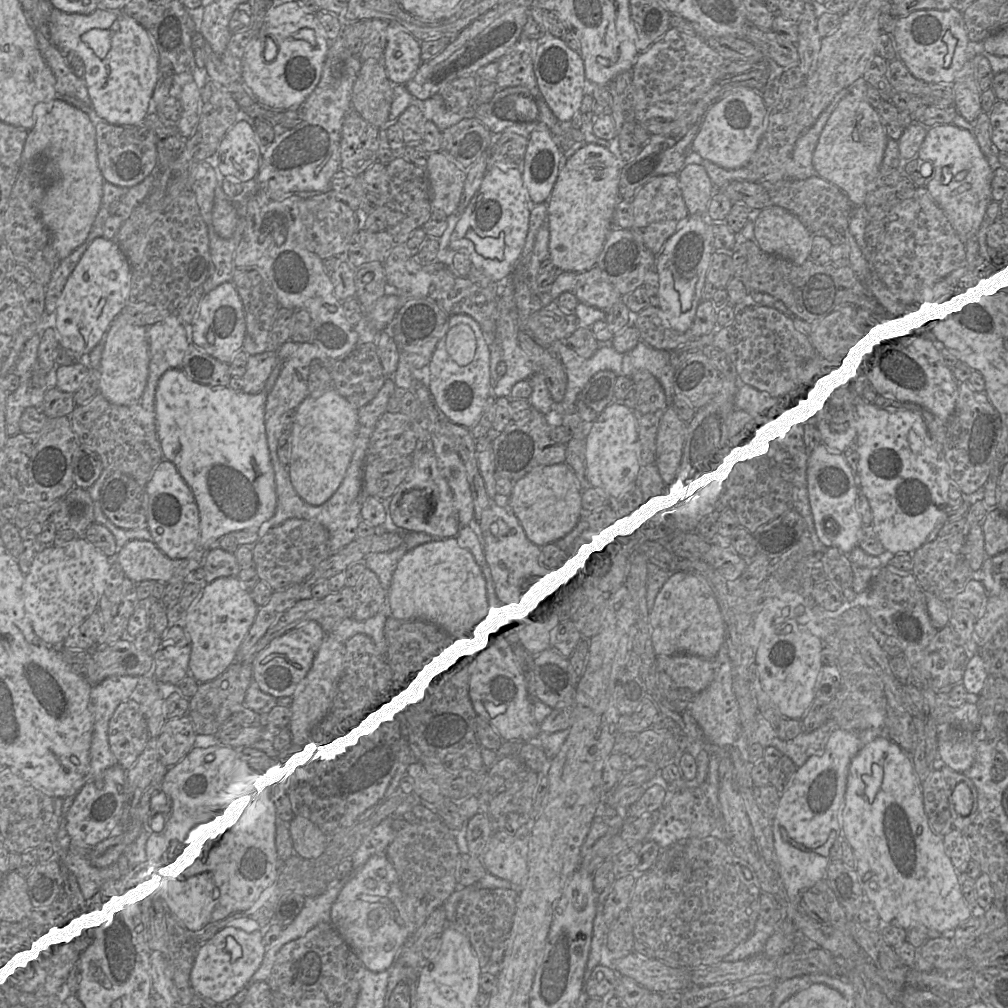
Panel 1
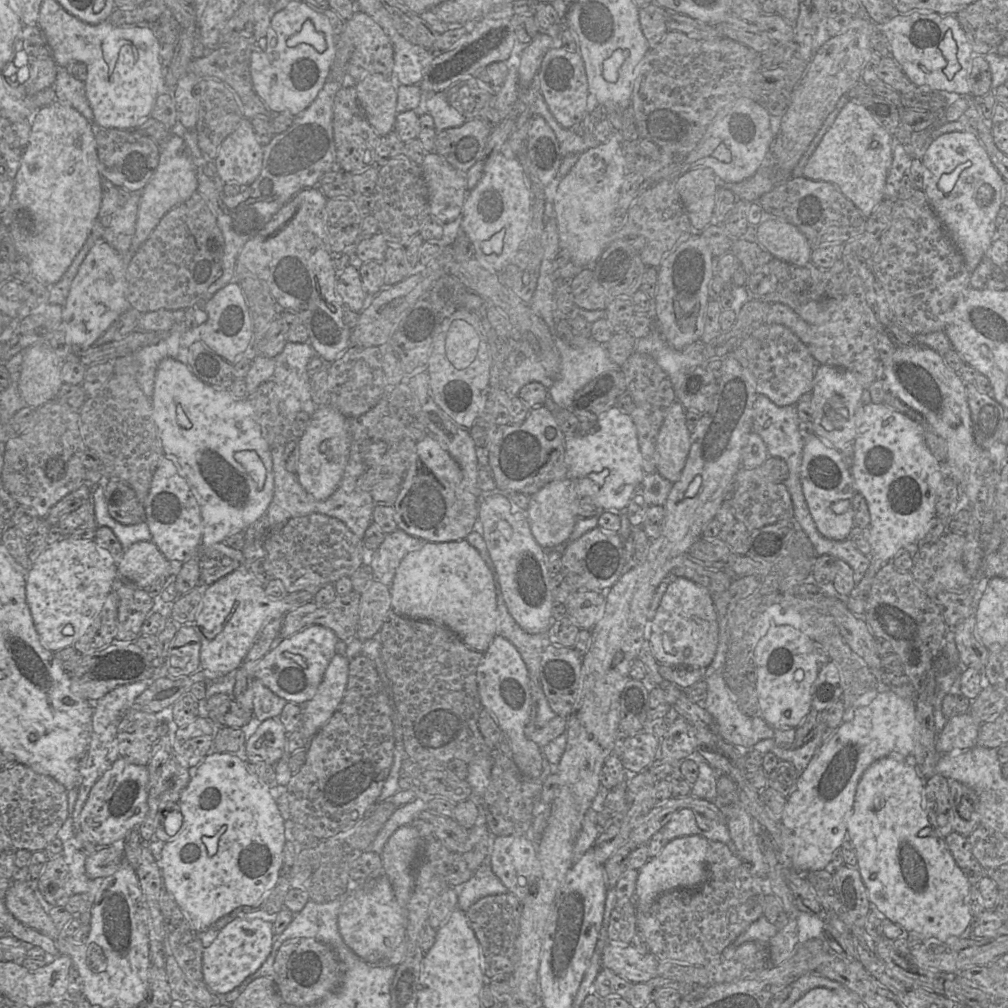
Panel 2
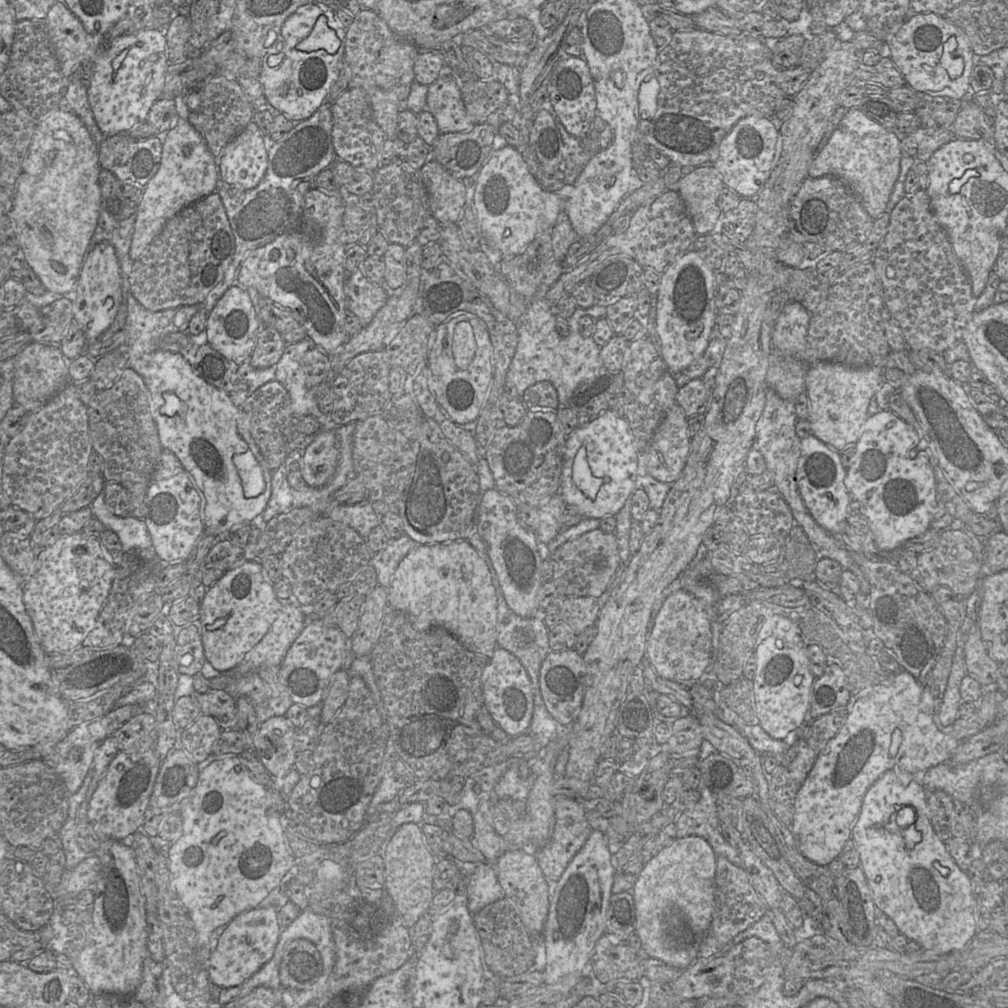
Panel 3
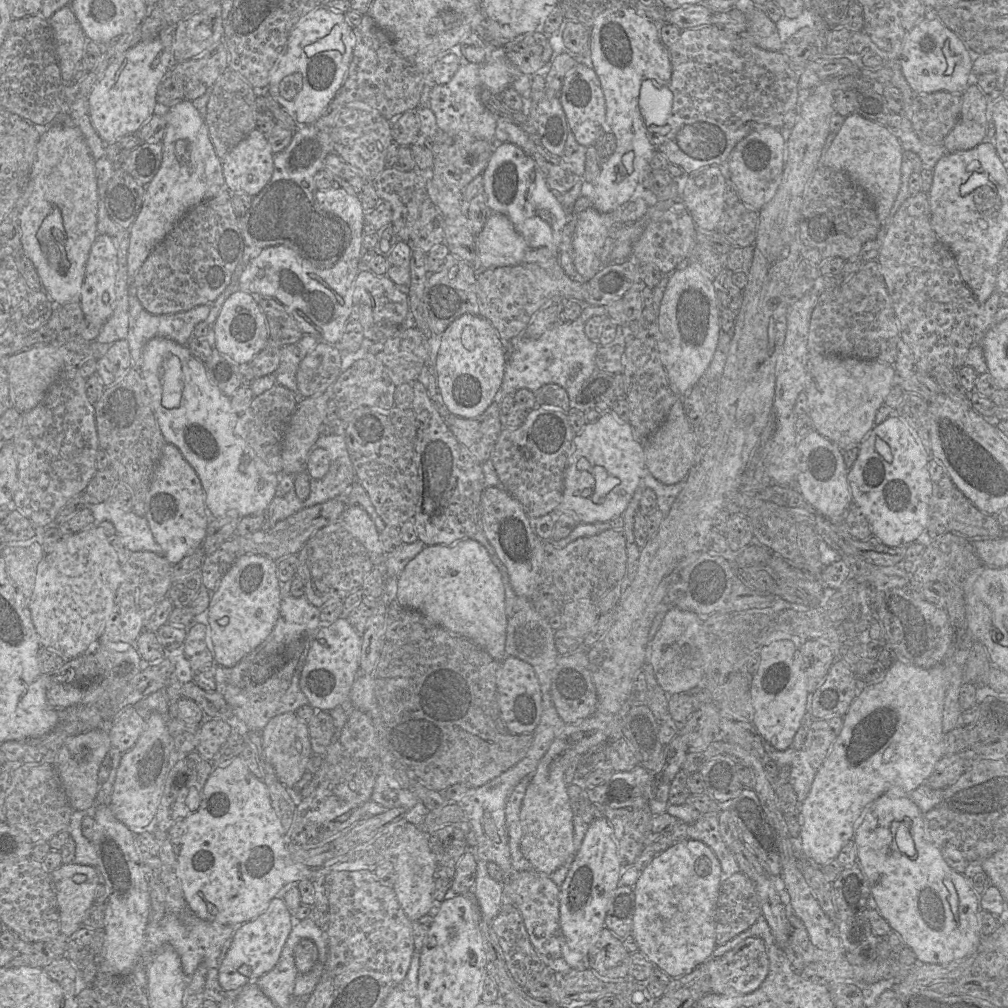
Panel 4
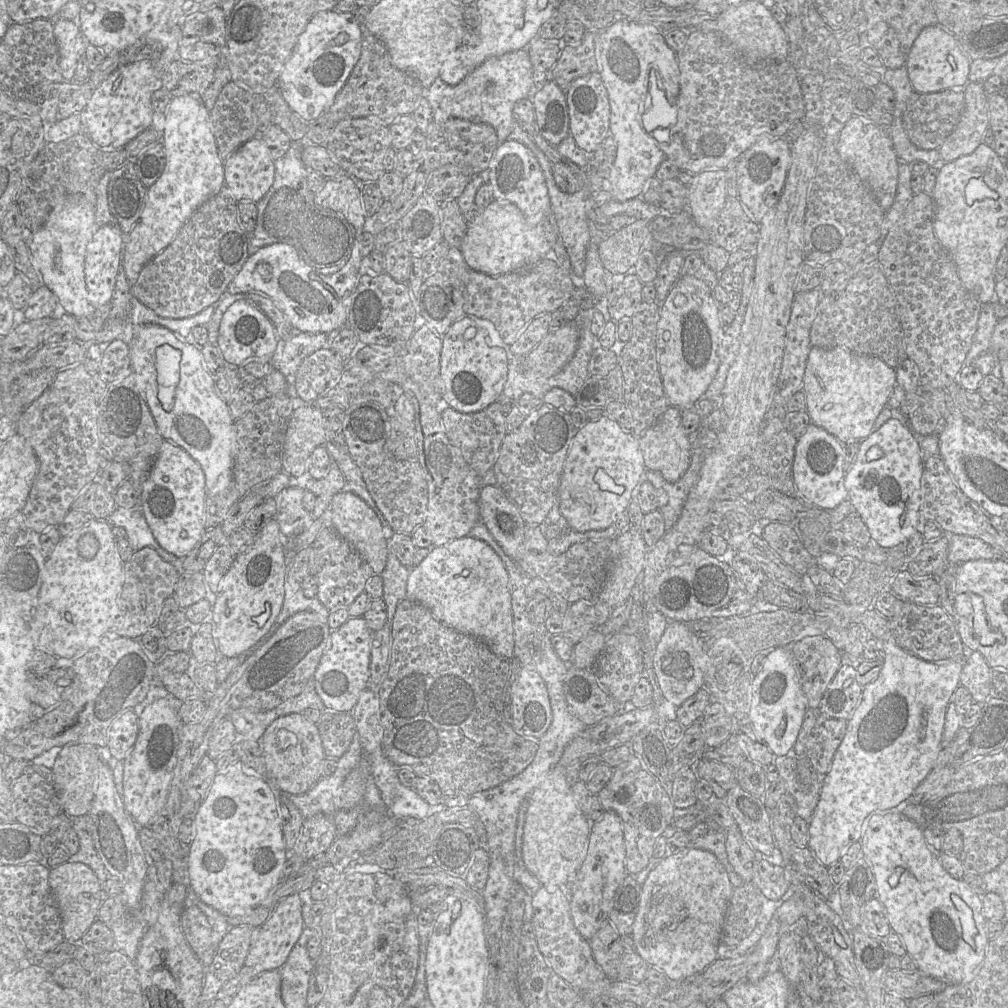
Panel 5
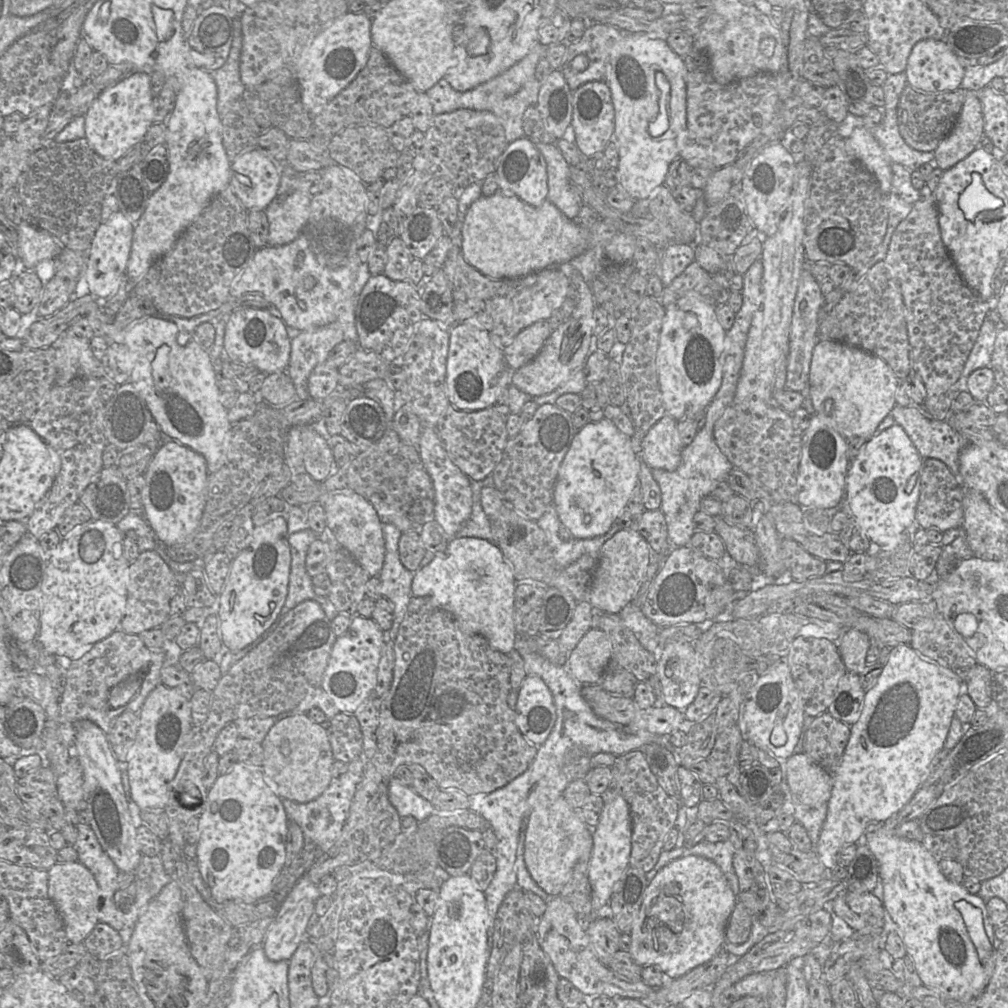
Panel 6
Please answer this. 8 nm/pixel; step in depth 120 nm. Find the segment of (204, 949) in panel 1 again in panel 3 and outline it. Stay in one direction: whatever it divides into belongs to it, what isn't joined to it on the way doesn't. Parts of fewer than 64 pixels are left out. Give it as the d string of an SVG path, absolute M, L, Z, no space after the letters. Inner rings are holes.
M257 907L234 917L221 934L218 945L211 951L207 972L212 984L235 987L254 975L273 956L282 928L278 923L278 908Z

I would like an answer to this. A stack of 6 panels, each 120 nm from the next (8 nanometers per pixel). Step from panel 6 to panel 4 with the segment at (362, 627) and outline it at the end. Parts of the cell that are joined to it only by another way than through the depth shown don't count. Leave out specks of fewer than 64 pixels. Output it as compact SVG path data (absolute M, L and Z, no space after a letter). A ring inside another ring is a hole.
M340 617L332 624L322 624L310 639L299 671L299 685L316 710L330 711L350 700L353 683L360 674L362 635L347 618Z

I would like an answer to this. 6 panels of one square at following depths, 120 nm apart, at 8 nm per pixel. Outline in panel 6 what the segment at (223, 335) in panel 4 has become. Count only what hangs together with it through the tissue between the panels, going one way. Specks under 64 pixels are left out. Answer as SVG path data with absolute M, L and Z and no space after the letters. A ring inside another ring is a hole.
M239 308L227 318L224 335L224 354L235 363L253 366L264 374L286 371L291 343L282 318L273 316L267 309Z

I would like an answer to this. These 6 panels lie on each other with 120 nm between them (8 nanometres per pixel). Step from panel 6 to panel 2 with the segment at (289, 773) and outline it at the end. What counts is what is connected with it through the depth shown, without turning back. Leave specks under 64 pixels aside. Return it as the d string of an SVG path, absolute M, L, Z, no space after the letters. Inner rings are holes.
M278 718L261 722L255 732L246 740L245 749L250 757L256 757L274 765L286 756L287 733Z

